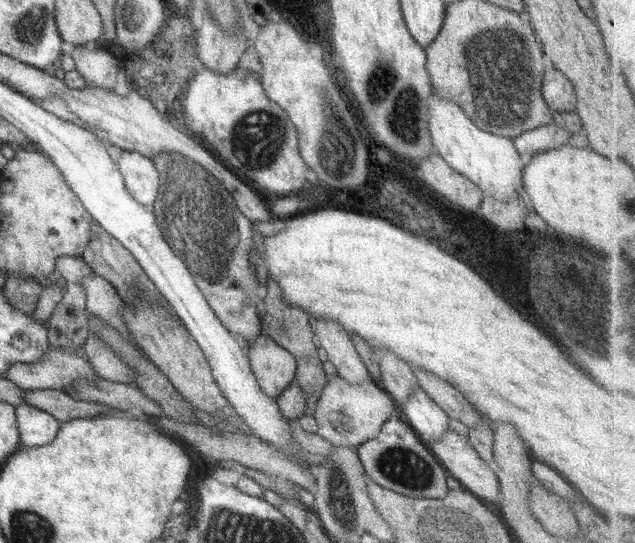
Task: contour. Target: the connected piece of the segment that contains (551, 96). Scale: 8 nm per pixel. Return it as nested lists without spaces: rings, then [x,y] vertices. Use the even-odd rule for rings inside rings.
[[[556,67],[545,69],[542,75],[542,98],[552,112],[562,113],[575,110],[578,98],[570,79]]]

